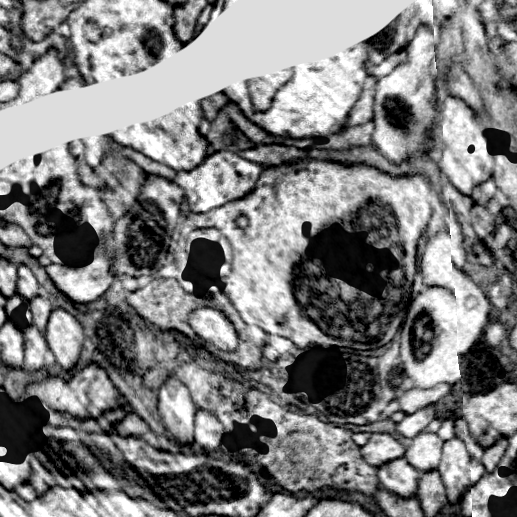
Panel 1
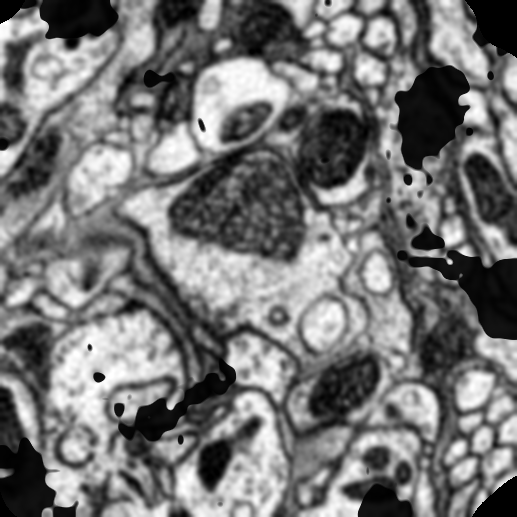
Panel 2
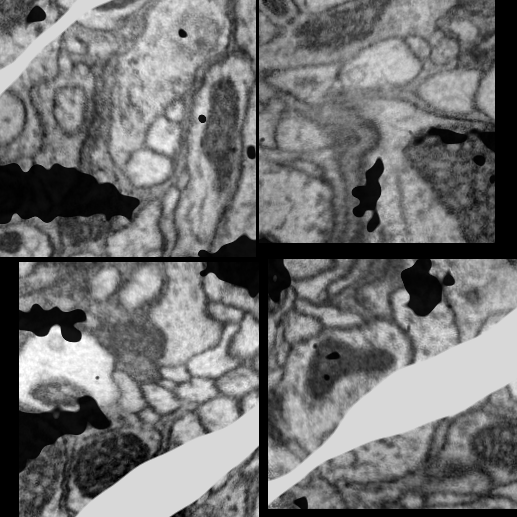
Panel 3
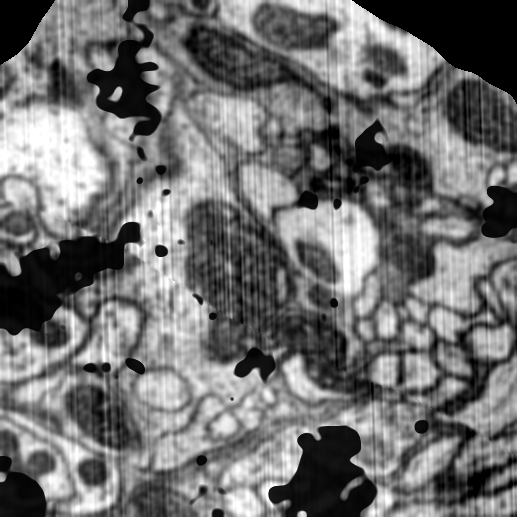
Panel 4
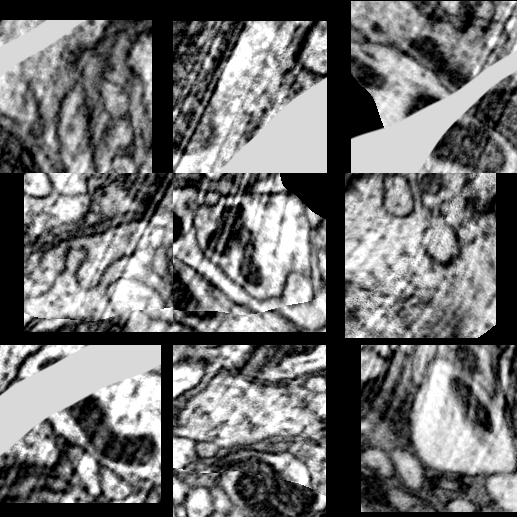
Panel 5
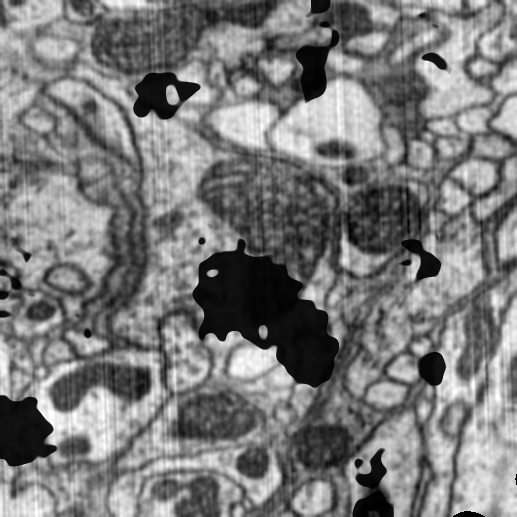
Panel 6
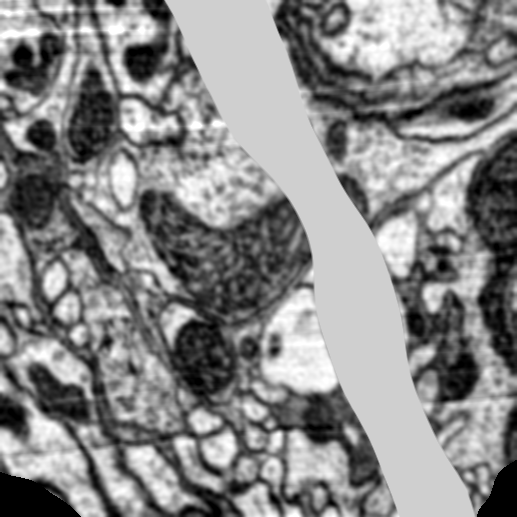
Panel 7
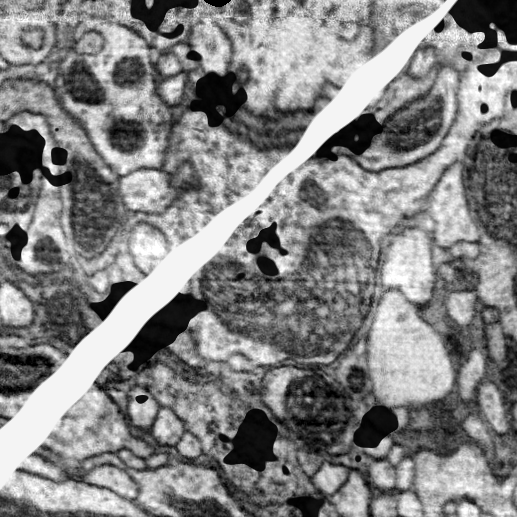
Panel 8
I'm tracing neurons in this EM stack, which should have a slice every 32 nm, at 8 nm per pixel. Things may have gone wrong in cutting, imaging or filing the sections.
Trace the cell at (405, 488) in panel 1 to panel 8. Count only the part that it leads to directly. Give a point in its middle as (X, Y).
(352, 503)

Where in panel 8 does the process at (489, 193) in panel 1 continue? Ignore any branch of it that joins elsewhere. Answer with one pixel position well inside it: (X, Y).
(468, 250)

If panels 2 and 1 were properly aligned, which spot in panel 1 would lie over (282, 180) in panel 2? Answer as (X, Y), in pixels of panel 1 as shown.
(357, 335)

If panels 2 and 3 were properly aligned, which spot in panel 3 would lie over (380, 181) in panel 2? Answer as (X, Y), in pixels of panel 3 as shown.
(132, 36)

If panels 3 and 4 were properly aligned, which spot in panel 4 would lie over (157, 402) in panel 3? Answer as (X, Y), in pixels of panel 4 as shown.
(384, 326)

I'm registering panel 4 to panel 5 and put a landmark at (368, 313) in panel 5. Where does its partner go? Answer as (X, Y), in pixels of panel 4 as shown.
(25, 66)

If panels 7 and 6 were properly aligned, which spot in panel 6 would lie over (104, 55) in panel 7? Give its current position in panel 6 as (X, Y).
(143, 429)

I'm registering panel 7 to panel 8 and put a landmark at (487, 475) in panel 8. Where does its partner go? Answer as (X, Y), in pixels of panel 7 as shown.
(348, 468)

